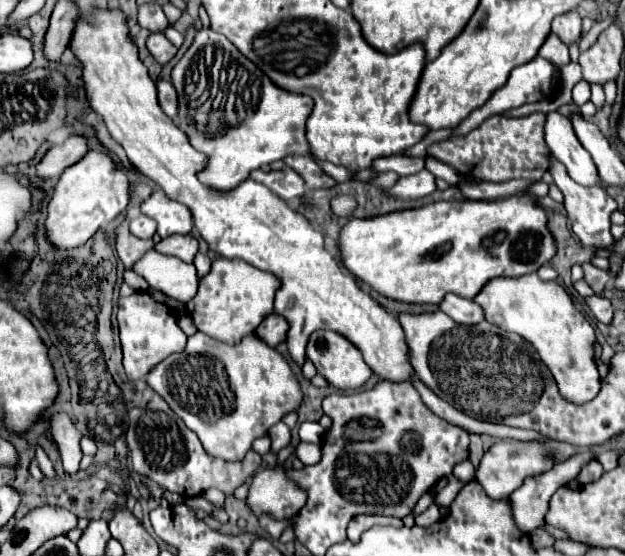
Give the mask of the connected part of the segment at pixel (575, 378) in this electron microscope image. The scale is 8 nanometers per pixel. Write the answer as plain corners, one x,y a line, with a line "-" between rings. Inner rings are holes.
535,272
519,278
495,278
489,280
473,300
483,306
487,322
495,322
503,326
503,330
519,334
537,348
543,364
557,382
559,394
567,402
585,404
599,394
601,378
595,362
595,330
573,306
571,296
557,280
543,282

